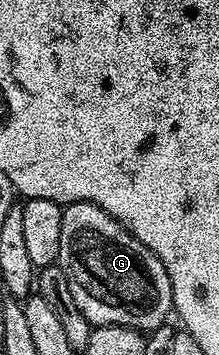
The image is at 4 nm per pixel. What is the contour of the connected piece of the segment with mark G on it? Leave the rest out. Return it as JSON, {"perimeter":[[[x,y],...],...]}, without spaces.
{"perimeter":[[[83,200],[63,205],[62,214],[62,246],[58,261],[61,270],[66,274],[66,282],[70,282],[70,295],[82,310],[82,314],[97,328],[106,326],[122,326],[133,328],[135,332],[150,333],[155,328],[165,327],[164,320],[173,311],[172,287],[170,274],[166,274],[166,266],[156,255],[134,234],[130,234],[106,210],[98,205]]]}

